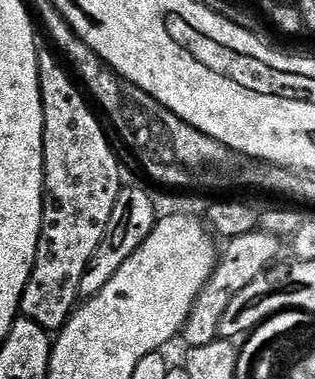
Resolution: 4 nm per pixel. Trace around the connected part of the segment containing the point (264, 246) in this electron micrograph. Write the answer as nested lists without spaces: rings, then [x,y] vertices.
[[[261,230],[252,233],[245,233],[244,236],[231,238],[227,241],[227,246],[223,247],[219,255],[219,262],[214,267],[213,274],[209,278],[208,284],[201,290],[197,298],[189,320],[183,327],[182,338],[189,344],[189,347],[203,347],[217,341],[219,321],[222,314],[227,311],[228,304],[240,290],[246,288],[248,284],[260,277],[266,269],[271,267],[280,257],[281,239],[273,234]]]

